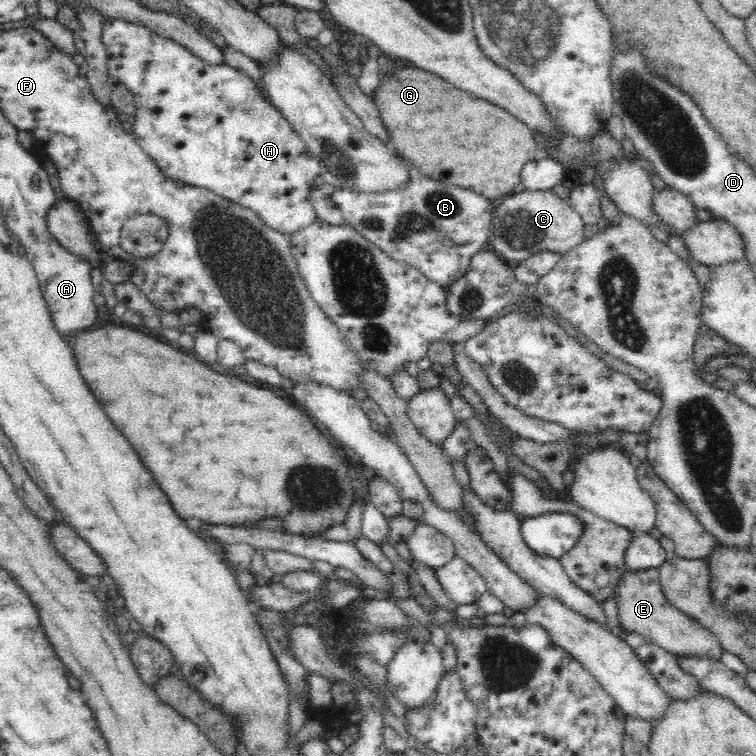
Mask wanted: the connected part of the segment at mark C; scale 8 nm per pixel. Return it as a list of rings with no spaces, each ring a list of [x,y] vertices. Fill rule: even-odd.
[[[551,189],[512,192],[493,208],[491,219],[488,249],[493,250],[504,261],[523,262],[544,250],[566,254],[586,240],[581,215],[572,204],[560,199]]]

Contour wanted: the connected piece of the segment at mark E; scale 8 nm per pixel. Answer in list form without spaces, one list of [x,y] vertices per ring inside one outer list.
[[[658,568],[636,572],[624,570],[612,597],[617,602],[619,622],[626,631],[637,632],[676,656],[699,656],[716,660],[722,656],[724,649],[716,637],[705,626],[668,602],[658,582]]]

